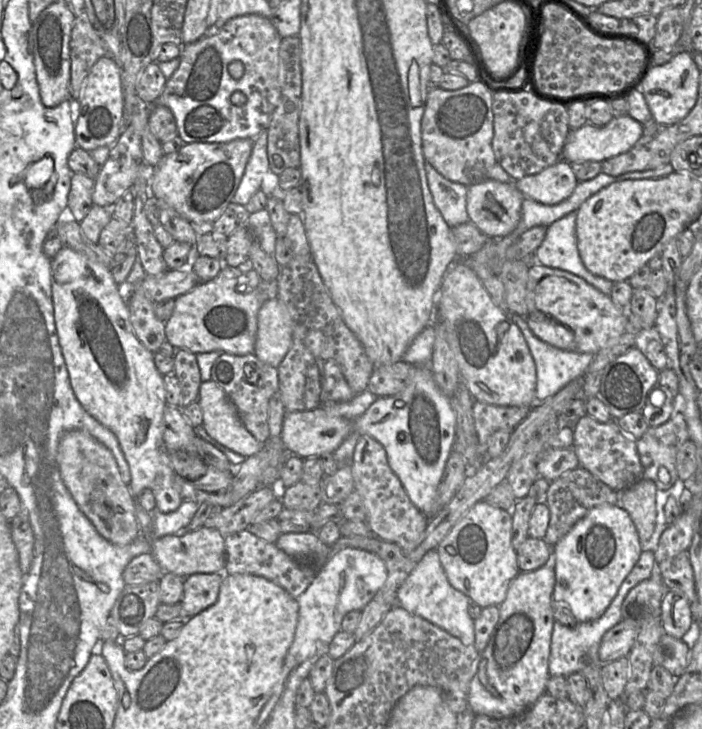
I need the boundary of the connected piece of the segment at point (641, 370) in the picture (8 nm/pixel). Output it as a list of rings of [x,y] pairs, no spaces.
[[[636,347],[610,362],[601,372],[598,397],[607,406],[612,419],[618,420],[628,413],[642,412],[649,392],[658,385],[659,373]]]

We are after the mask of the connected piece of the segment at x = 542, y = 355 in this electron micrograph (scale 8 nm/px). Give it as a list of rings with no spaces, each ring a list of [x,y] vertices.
[[[509,312],[508,314],[510,319],[519,327],[523,333],[536,364],[536,403],[543,402],[546,399],[554,396],[571,381],[579,378],[584,379],[588,367],[595,358],[594,354],[556,348],[538,338],[528,326],[526,318],[515,313]]]

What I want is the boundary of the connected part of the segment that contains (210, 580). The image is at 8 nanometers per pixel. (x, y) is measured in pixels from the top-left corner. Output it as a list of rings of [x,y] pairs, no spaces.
[[[198,573],[185,578],[180,602],[185,619],[215,604],[223,575],[223,573]]]

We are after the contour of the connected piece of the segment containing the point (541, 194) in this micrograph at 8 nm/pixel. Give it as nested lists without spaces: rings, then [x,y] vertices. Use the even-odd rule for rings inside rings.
[[[560,160],[537,174],[515,181],[514,184],[525,198],[545,205],[555,205],[567,199],[578,182],[571,164]]]

